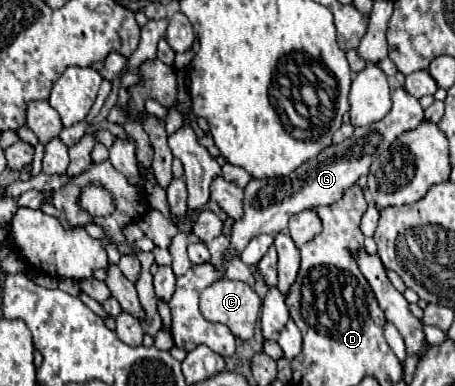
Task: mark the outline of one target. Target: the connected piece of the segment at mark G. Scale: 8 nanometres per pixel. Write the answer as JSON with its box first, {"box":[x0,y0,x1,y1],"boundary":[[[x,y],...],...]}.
{"box":[230,87,424,255],"boundary":[[[398,87],[392,93],[392,109],[390,113],[368,125],[368,127],[356,127],[354,135],[344,139],[338,145],[330,145],[322,149],[312,161],[306,161],[300,169],[292,171],[286,177],[274,177],[274,179],[252,179],[244,187],[244,217],[242,221],[236,221],[232,225],[230,235],[230,255],[240,255],[242,249],[248,245],[248,241],[254,235],[260,233],[280,233],[286,231],[288,219],[304,209],[316,209],[320,205],[332,205],[338,201],[354,183],[358,183],[360,177],[364,177],[372,165],[372,161],[386,151],[392,141],[402,135],[408,129],[418,127],[424,121],[424,109],[416,97],[412,97],[404,87]]]}

